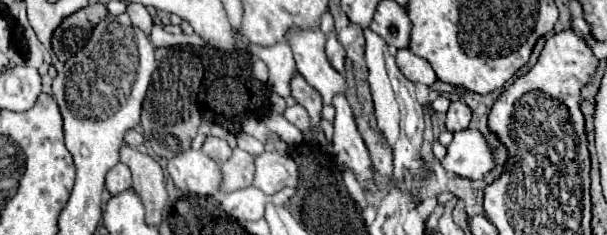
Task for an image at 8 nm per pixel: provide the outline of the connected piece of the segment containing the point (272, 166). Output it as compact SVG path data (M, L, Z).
M264 152L254 158L256 174L252 186L272 196L286 186L298 184L298 166L290 156L278 152Z

